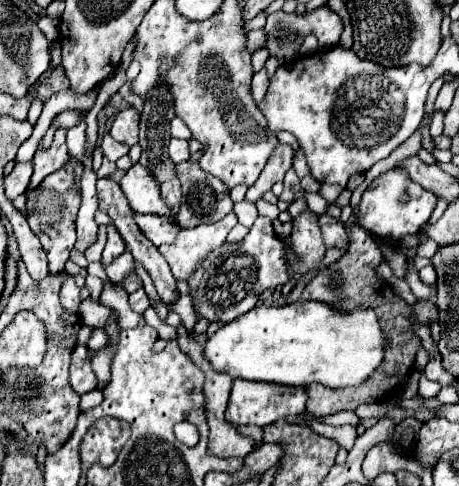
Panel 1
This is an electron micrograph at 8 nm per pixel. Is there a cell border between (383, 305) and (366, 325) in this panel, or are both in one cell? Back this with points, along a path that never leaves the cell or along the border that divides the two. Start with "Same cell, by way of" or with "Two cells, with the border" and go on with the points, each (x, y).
Two cells, with the border (331, 308), (334, 311), (346, 314), (366, 309), (375, 311), (378, 323), (381, 325), (381, 332), (385, 337), (384, 356), (381, 362)

